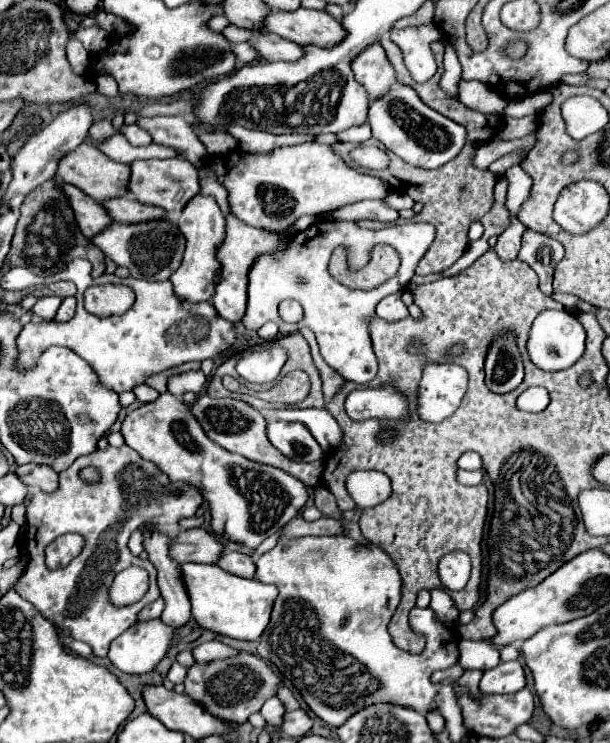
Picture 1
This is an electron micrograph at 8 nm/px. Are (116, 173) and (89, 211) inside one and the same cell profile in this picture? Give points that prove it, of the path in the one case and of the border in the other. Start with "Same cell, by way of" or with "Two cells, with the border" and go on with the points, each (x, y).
Two cells, with the border (57, 182), (63, 181), (67, 184), (72, 184), (73, 186), (80, 188), (84, 193), (87, 193), (87, 196), (93, 198), (94, 201), (101, 203)

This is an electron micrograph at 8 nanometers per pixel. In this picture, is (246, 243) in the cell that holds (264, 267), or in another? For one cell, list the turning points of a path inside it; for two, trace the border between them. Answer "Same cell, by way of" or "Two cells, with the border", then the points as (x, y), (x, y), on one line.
Two cells, with the border (245, 320), (248, 300), (247, 286), (249, 284), (251, 266), (260, 255), (285, 248), (290, 243), (290, 238)

